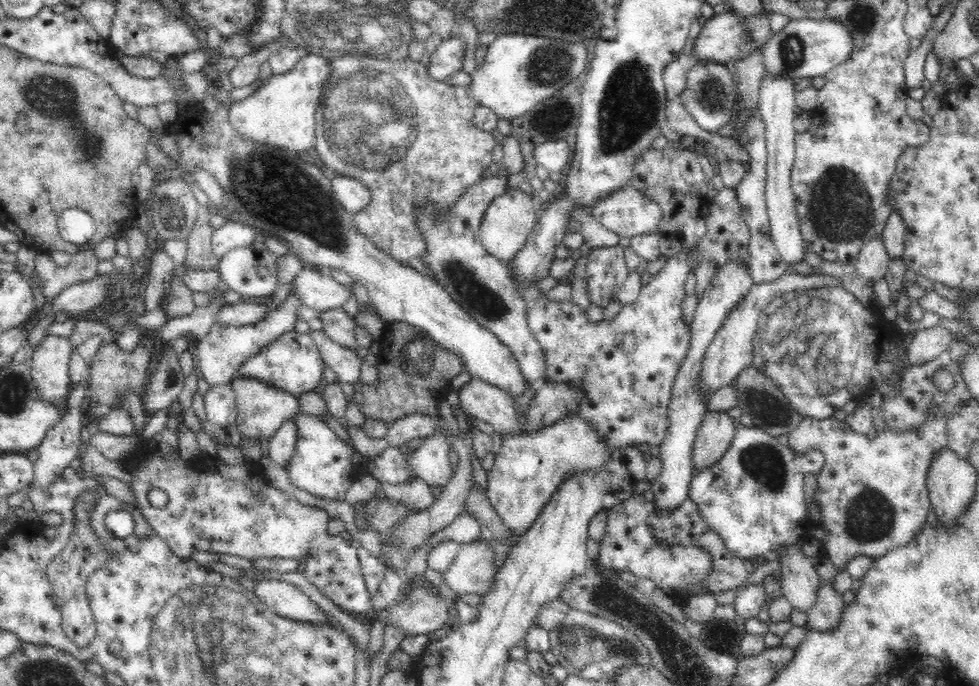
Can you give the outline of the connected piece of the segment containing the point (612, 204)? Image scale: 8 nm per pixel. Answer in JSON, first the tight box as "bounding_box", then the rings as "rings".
{"bounding_box":[591,185,663,239],"rings":[[[627,185],[596,204],[591,214],[608,230],[631,239],[636,235],[655,233],[663,213],[654,200]]]}

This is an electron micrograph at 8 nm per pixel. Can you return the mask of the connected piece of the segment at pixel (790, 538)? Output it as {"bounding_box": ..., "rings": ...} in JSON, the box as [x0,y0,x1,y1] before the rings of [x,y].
{"bounding_box":[689,423,824,560],"rings":[[[737,423],[733,442],[727,452],[716,461],[712,468],[704,468],[702,472],[693,474],[690,480],[689,497],[698,505],[702,519],[718,533],[725,542],[730,553],[740,559],[752,560],[764,556],[778,547],[785,545],[803,545],[813,538],[814,522],[806,517],[806,498],[803,483],[806,474],[818,474],[824,467],[824,455],[813,449],[806,455],[794,453],[789,446],[779,442],[778,437],[767,434],[762,428],[746,426]]]}

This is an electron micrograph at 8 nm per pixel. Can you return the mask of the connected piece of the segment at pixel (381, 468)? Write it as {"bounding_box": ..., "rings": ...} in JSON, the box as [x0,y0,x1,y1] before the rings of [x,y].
{"bounding_box":[368,447,413,484],"rings":[[[389,447],[374,460],[369,460],[368,474],[380,482],[403,484],[411,480],[413,469],[398,447]]]}

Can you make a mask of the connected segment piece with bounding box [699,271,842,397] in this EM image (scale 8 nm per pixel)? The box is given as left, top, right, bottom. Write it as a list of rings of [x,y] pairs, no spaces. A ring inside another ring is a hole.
[[[786,271],[772,282],[753,283],[748,294],[740,299],[740,302],[727,314],[724,322],[716,331],[715,337],[708,345],[703,359],[701,360],[701,371],[699,374],[699,388],[707,390],[708,397],[714,390],[722,386],[730,385],[730,382],[748,366],[753,366],[753,334],[757,327],[759,314],[765,306],[776,296],[783,295],[785,292],[795,291],[796,289],[814,288],[823,286],[842,287],[835,276],[827,274],[810,274],[802,276],[796,272]]]

